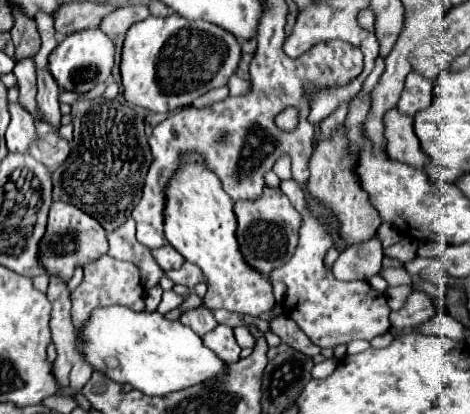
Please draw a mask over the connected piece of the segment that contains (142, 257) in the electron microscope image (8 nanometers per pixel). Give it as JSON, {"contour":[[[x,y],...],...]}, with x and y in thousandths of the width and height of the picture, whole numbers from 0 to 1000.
{"contour":[[[281,524],[243,563],[234,563],[230,582],[234,582],[230,616],[260,626],[260,630],[289,635],[302,664],[302,684],[311,693],[328,693],[336,684],[336,674],[345,669],[345,650],[328,630],[323,606],[289,582],[289,539]]]}

